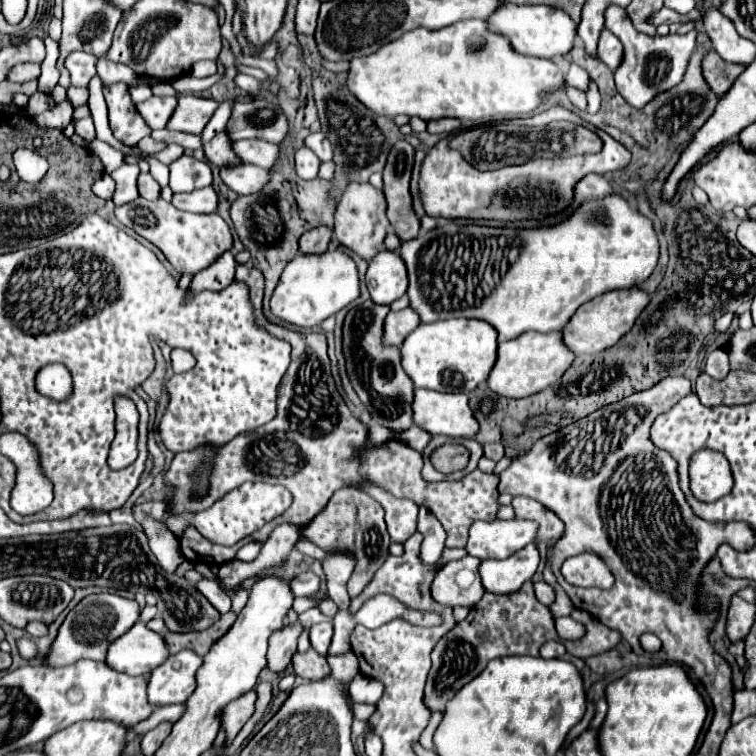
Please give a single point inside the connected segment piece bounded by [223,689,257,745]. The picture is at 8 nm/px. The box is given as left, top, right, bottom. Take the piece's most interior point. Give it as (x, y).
(239, 711)

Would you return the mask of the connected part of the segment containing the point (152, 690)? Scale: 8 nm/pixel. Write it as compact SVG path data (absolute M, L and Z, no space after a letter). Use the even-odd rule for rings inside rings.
M179 651L169 655L165 663L151 671L147 693L151 707L163 707L171 703L185 703L195 689L195 671L203 659L191 651Z

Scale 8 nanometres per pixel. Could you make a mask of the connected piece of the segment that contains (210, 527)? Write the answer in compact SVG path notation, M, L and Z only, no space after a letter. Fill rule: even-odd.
M243 483L239 489L229 491L223 499L215 505L199 513L182 513L179 517L169 517L169 529L179 535L187 525L195 525L197 531L207 540L219 545L235 545L239 539L251 535L253 531L261 529L267 521L271 521L271 501L273 503L273 517L283 513L291 505L291 493L283 485L269 485L269 483ZM269 509L269 511L267 511ZM269 513L269 519L267 519Z

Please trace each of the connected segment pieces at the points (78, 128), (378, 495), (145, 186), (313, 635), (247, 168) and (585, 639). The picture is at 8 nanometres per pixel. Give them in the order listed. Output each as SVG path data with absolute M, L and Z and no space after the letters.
M92 117L74 120L75 133L84 139L92 140L96 137Z
M365 483L359 485L361 491L367 491L369 495L373 495L385 509L385 523L391 535L391 541L395 543L405 543L405 541L417 531L417 511L419 507L409 499L397 499L393 497L387 489L373 485L373 483Z
M141 173L139 175L139 195L145 199L155 201L159 197L159 183L149 175L149 173Z
M317 623L317 625L311 625L311 629L309 629L311 647L323 657L329 651L331 637L333 637L333 623Z
M223 165L221 167L221 179L223 183L239 193L239 195L251 195L263 189L263 185L269 181L269 171L255 167L255 165Z
M574 608L572 611L574 620L581 620L585 626L585 635L577 641L563 641L565 649L579 657L579 659L587 659L593 655L599 655L611 647L615 647L621 641L621 633L613 631L609 627L605 627L601 621L597 621L595 617L591 617L587 611Z

